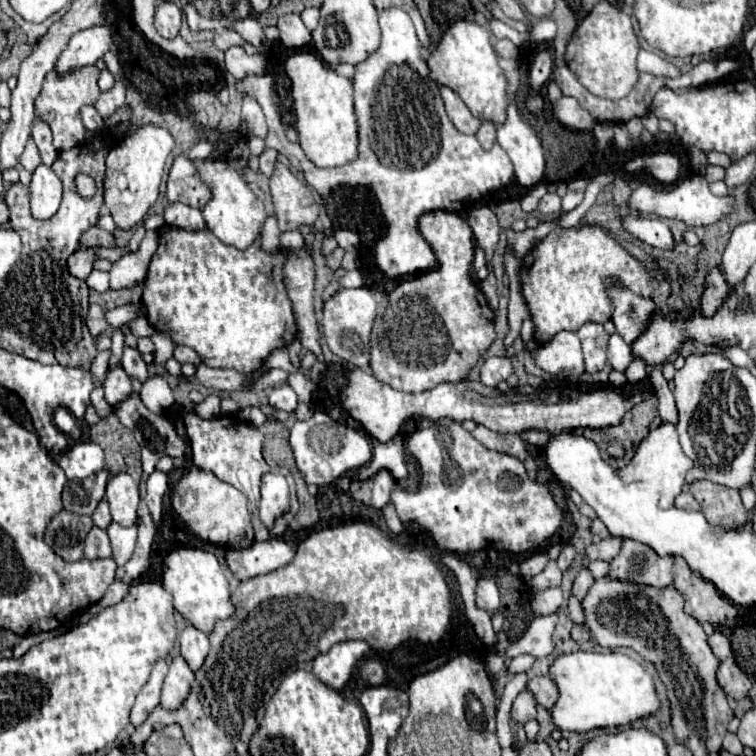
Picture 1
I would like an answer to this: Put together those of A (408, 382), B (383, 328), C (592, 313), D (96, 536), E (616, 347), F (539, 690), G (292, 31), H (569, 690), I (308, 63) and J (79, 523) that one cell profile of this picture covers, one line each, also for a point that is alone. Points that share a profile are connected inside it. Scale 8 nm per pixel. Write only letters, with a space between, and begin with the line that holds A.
A B
C
D
E
F
G
H
I
J

